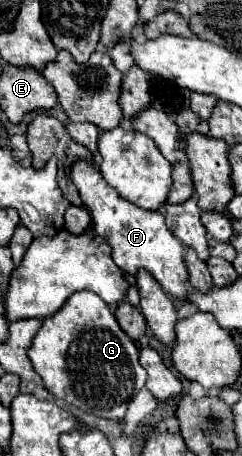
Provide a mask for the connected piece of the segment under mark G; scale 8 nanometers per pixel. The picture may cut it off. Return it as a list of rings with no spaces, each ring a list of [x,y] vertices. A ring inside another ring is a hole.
[[[92,291],[72,293],[68,297],[68,301],[60,307],[60,311],[42,319],[42,327],[32,339],[28,357],[30,357],[36,373],[42,377],[46,389],[52,395],[64,399],[68,405],[72,405],[84,413],[92,413],[96,417],[122,419],[130,401],[146,383],[146,371],[138,363],[138,347],[120,329],[110,307],[100,297],[96,297],[96,293],[92,293]]]

